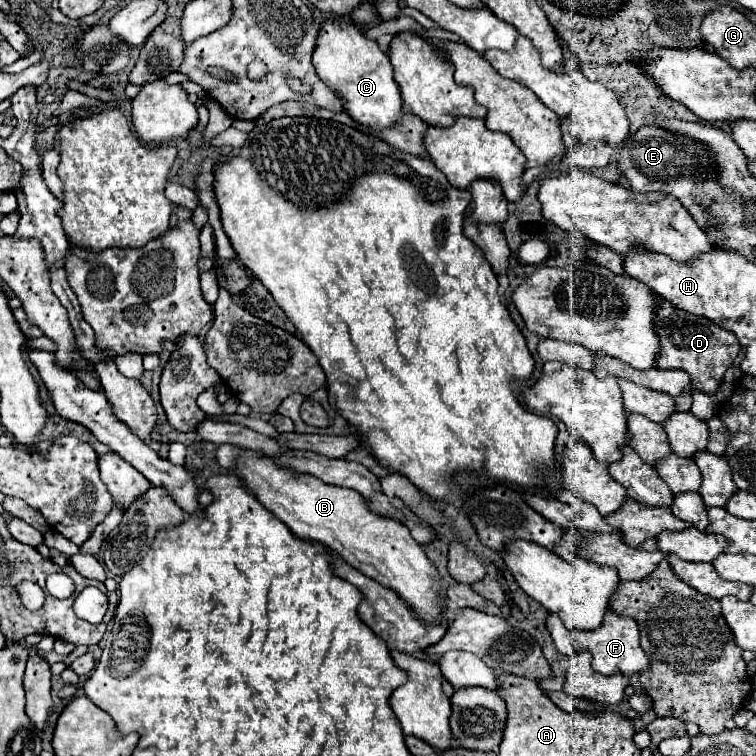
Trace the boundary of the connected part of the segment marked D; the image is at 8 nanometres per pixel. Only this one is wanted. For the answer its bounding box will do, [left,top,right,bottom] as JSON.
[657,301,741,395]

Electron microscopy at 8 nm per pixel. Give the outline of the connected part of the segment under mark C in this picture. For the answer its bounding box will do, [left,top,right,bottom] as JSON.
[313,23,403,133]

